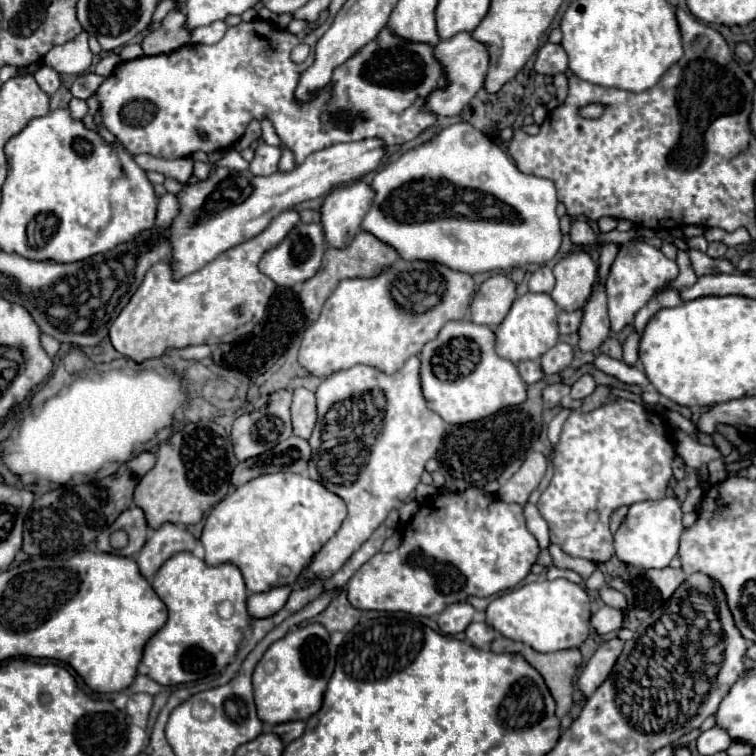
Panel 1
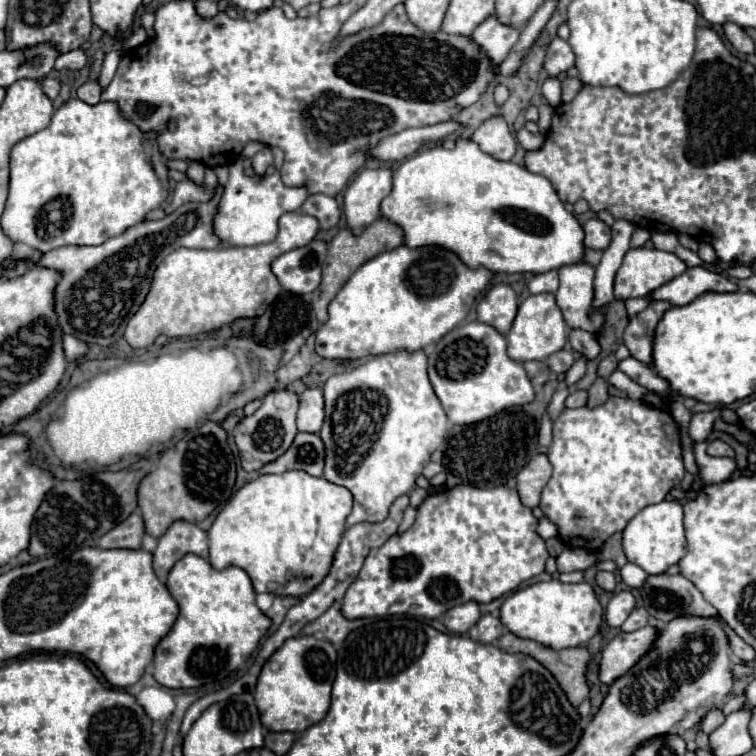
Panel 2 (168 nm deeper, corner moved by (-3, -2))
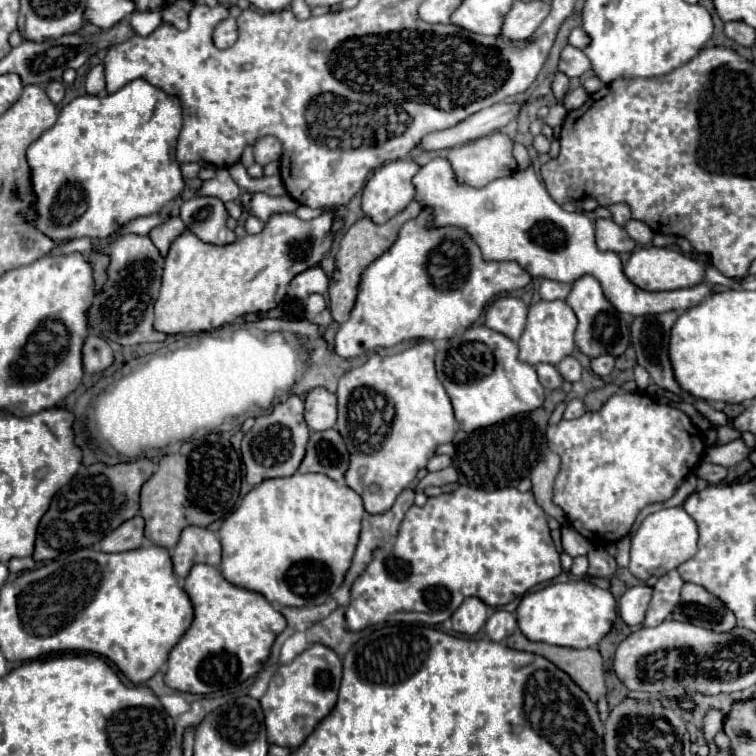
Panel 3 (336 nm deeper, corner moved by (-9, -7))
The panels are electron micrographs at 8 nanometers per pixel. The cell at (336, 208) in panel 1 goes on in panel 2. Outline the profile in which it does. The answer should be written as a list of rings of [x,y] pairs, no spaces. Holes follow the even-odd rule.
[[[388,168],[362,170],[344,190],[342,212],[348,230],[358,236],[366,226],[380,218],[380,202],[392,190],[392,172]]]

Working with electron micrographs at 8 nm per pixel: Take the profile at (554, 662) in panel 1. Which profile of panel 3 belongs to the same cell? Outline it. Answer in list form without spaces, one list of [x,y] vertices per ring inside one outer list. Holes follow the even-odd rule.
[[[520,631],[512,633],[512,637],[506,637],[504,643],[512,649],[546,657],[548,661],[558,665],[562,671],[566,671],[590,695],[592,701],[598,701],[600,697],[606,695],[602,655],[596,647],[568,649],[568,647],[556,647],[548,643],[534,643],[534,641],[528,641],[528,637],[524,637]]]

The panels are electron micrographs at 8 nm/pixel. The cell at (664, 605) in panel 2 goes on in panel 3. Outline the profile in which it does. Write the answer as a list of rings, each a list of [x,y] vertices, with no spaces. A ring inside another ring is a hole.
[[[684,583],[680,605],[674,609],[674,619],[690,621],[714,631],[730,631],[736,627],[734,613],[716,595],[694,583]]]

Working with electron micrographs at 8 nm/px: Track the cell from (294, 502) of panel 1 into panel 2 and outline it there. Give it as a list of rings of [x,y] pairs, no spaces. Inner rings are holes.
[[[302,470],[256,476],[232,496],[232,500],[220,510],[212,528],[208,530],[210,564],[216,570],[222,570],[226,566],[238,566],[246,570],[258,594],[272,592],[278,596],[302,598],[328,574],[332,556],[342,540],[346,516],[350,514],[350,510],[352,494],[344,486],[310,476]]]

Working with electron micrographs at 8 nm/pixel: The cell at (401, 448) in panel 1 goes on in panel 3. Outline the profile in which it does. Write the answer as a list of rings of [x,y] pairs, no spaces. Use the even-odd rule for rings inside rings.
[[[432,341],[416,343],[414,347],[396,355],[372,353],[368,361],[356,369],[346,371],[338,383],[338,431],[350,449],[350,469],[346,471],[346,485],[362,499],[368,513],[382,513],[392,507],[396,497],[414,481],[416,473],[426,467],[430,455],[442,443],[450,443],[456,433],[454,411],[450,399],[436,377],[434,369],[436,347]]]

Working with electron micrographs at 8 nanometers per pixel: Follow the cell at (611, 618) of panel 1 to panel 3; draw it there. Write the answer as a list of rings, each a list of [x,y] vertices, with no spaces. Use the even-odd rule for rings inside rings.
[[[648,585],[630,587],[622,595],[618,609],[620,609],[620,617],[626,621],[626,625],[630,625],[630,627],[642,625],[650,599],[652,599],[652,587],[648,587]]]

